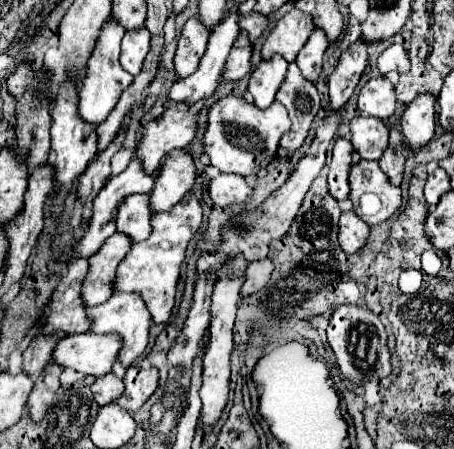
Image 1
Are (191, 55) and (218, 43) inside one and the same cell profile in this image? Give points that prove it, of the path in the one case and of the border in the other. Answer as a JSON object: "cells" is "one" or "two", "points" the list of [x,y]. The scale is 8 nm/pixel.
{"cells":"two","points":[[176,82],[186,79],[197,71],[207,48],[210,32]]}

